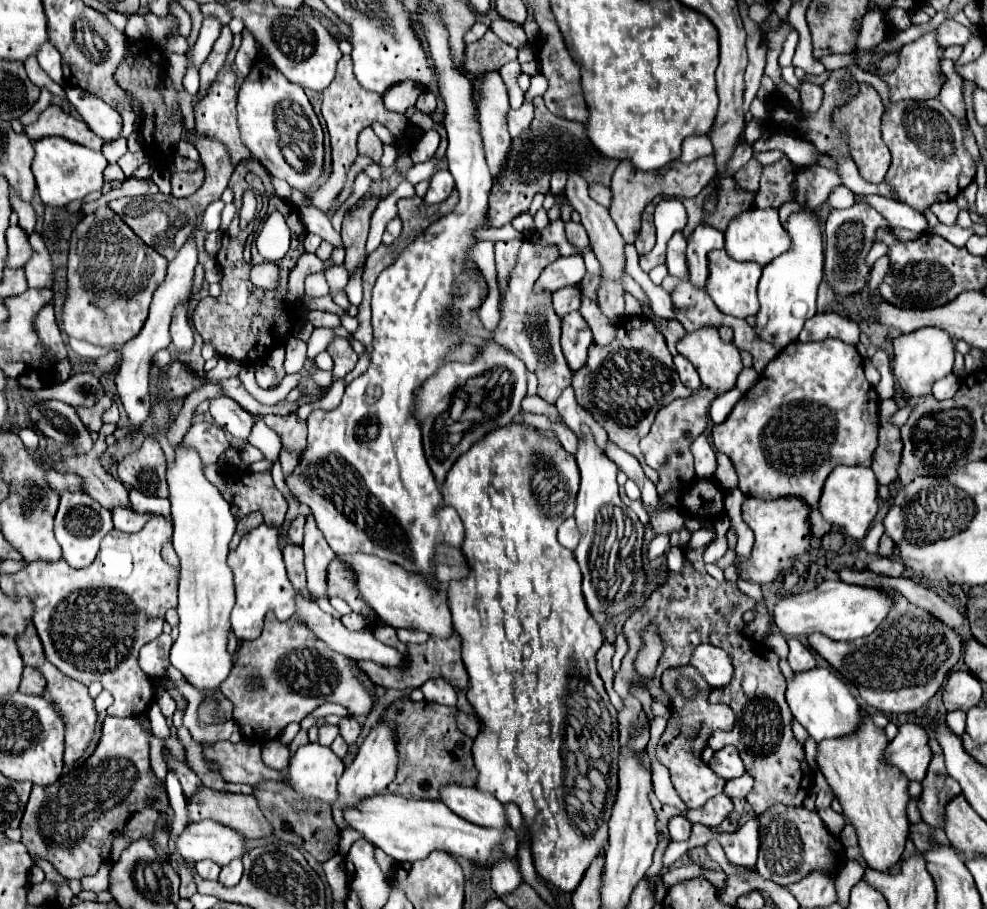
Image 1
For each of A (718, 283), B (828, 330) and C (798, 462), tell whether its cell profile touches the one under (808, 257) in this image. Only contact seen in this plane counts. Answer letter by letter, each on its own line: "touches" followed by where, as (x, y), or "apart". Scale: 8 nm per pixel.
A: touches (756, 291)
B: touches (803, 325)
C: touches (790, 343)

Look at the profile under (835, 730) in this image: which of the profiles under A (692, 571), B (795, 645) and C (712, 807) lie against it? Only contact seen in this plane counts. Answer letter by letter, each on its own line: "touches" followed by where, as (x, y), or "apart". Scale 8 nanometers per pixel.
A: touches (786, 700)
B: touches (806, 669)
C: apart

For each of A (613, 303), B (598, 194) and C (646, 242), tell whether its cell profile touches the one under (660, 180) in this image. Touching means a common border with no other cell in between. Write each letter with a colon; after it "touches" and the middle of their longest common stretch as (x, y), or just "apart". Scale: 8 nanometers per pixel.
A: touches (616, 226)
B: touches (612, 196)
C: touches (642, 213)

